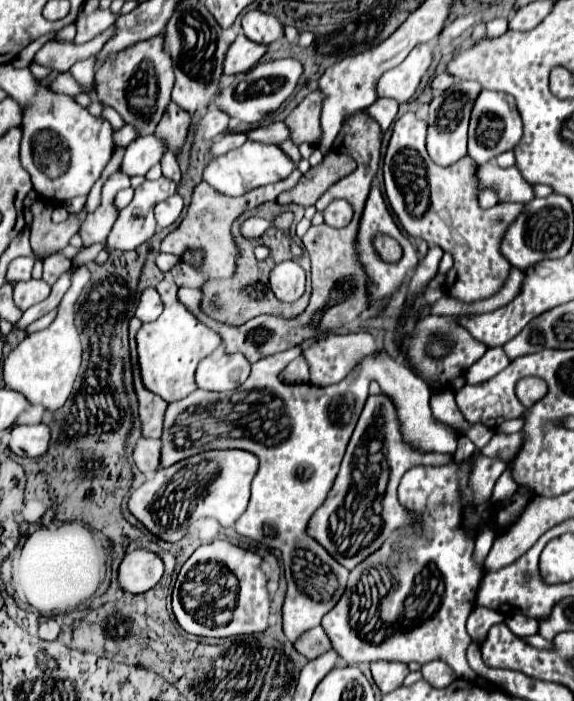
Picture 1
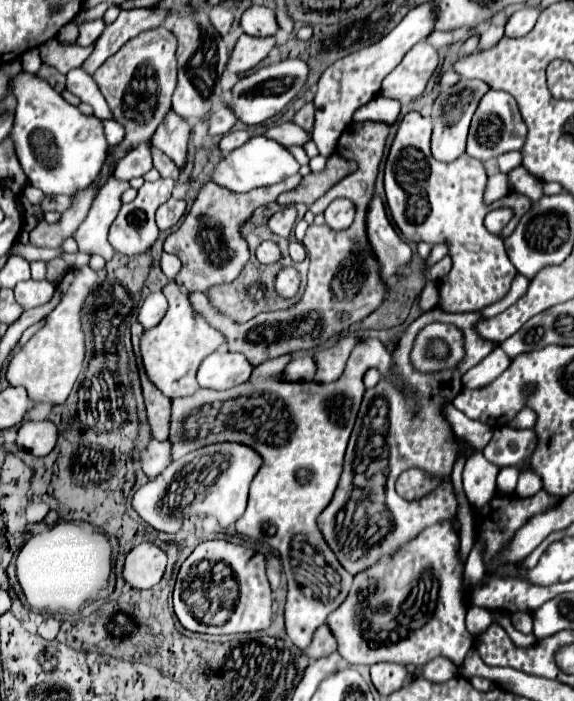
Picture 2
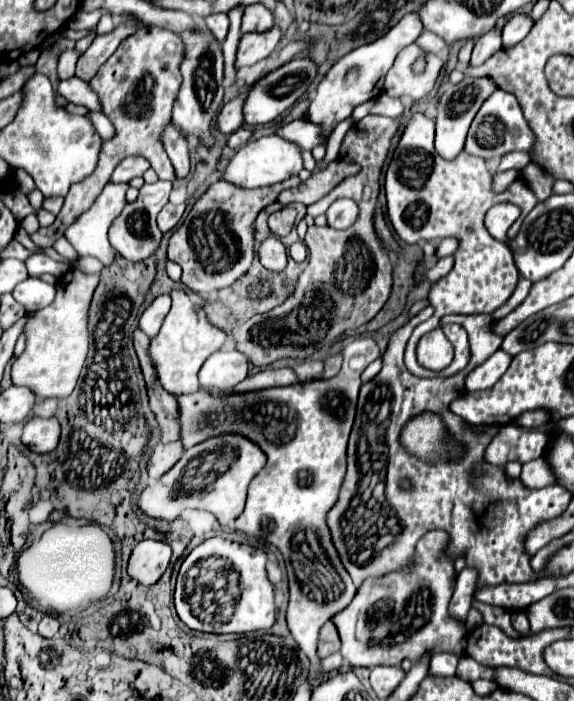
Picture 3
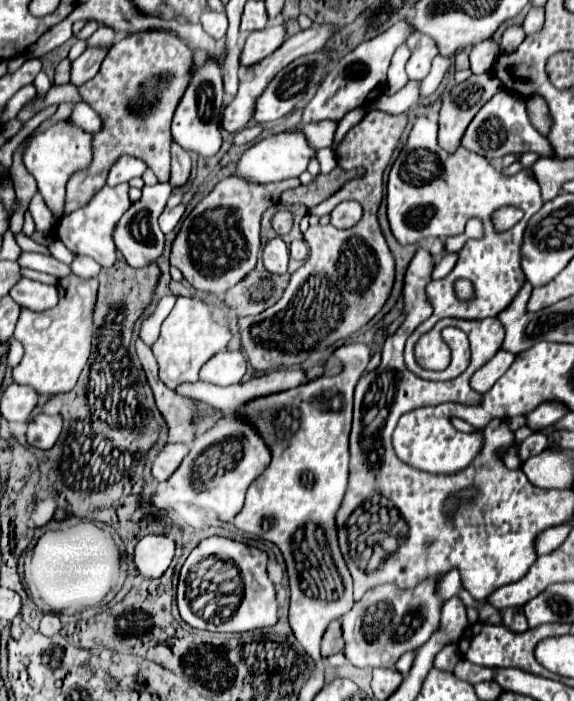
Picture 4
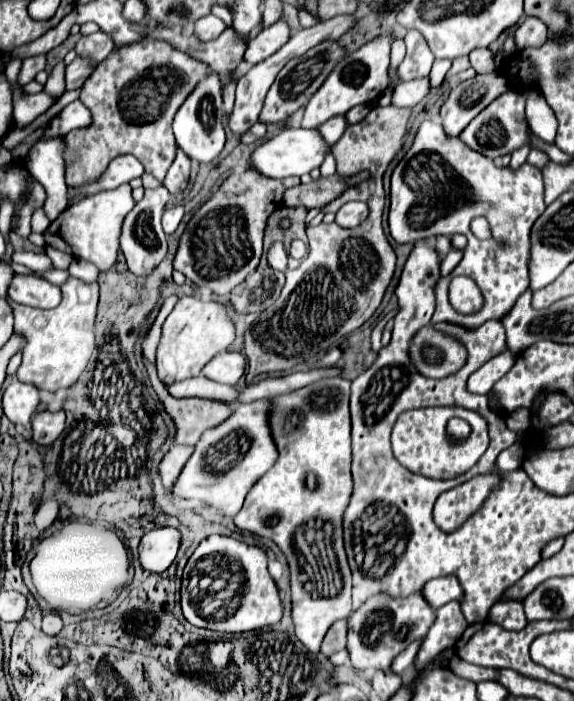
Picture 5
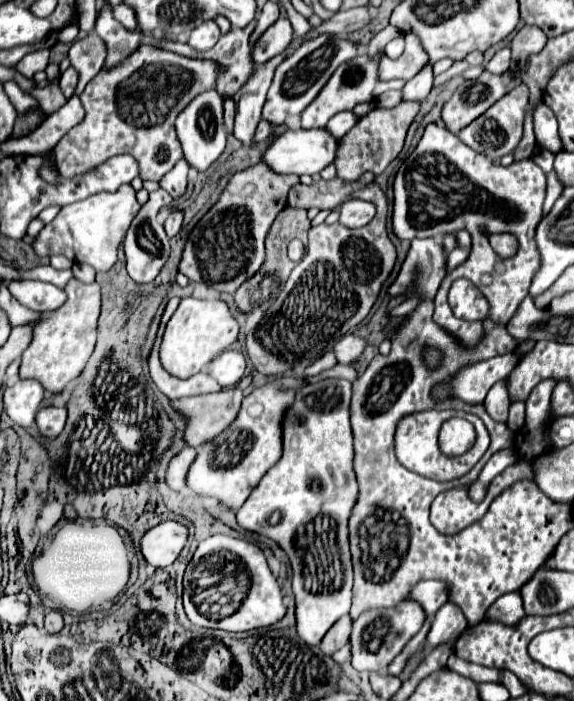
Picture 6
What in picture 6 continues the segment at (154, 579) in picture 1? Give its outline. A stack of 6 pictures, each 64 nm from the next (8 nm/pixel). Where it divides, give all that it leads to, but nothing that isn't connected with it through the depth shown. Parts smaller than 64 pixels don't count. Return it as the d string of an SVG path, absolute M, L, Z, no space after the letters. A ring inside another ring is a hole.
M176 520L160 522L142 538L142 554L156 568L170 566L188 542L188 528Z

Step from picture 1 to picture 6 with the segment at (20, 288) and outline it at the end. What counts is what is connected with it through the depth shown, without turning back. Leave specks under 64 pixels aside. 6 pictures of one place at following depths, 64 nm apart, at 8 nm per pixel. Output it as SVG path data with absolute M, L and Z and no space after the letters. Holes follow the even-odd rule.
M12 280L8 284L12 296L34 312L52 312L66 302L66 292L42 280Z

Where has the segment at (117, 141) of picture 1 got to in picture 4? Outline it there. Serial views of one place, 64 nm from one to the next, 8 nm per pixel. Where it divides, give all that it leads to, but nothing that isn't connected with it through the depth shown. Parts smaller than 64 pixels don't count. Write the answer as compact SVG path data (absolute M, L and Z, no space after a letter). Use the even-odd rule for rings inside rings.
M84 102L74 104L68 122L74 122L76 126L80 126L82 130L88 130L88 132L98 132L100 130L100 116L96 116L96 112Z

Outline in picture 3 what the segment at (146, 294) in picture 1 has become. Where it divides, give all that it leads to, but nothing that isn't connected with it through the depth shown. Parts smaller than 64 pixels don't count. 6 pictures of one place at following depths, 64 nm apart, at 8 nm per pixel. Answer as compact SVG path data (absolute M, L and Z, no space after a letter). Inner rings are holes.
M158 296L146 310L144 314L140 316L140 330L148 336L148 338L154 338L166 318L166 314L170 312L170 306L172 306L172 300L170 296Z

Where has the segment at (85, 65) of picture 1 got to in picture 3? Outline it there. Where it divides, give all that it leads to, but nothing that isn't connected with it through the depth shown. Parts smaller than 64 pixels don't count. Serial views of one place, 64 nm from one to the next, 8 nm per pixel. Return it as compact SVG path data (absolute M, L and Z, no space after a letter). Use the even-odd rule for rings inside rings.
M76 76L60 82L60 86L56 90L56 96L62 96L72 104L82 104L88 110L100 110L100 102L96 100L94 92L88 88L88 82L78 80Z

